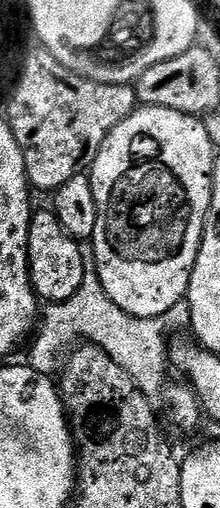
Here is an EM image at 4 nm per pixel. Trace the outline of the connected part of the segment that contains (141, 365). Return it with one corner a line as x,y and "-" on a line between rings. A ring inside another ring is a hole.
81,243
80,249
84,259
82,286
78,286
78,290
74,290
70,298
57,304
48,304
45,312
43,309
38,331
31,341
32,353
29,354
28,360
26,359
27,367
38,370
43,376
52,376
61,363
60,351
63,348
71,349
77,342
87,342
106,350
106,354
110,354
110,358
114,358
114,362
118,362
118,366
122,366
122,370
126,370
126,374
134,378
138,390
142,390
144,396
163,397
166,389
164,371
169,371
170,368
168,331
171,328
180,328
183,324
185,327
186,320
181,309
174,307
166,315
158,316
155,320
126,314
126,310
122,310
122,306
118,306
118,302
114,302
114,298
106,294
102,278
98,278
96,255
91,243

